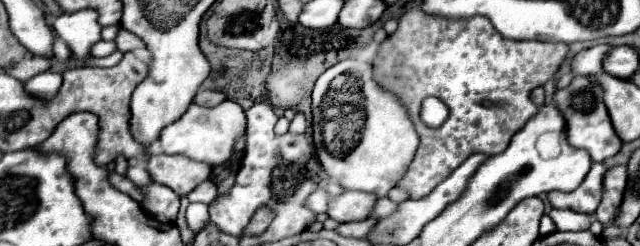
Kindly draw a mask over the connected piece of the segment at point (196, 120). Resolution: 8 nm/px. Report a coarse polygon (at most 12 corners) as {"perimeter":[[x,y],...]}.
{"perimeter":[[191,103],[150,155],[185,155],[215,169],[245,135],[245,109]]}

